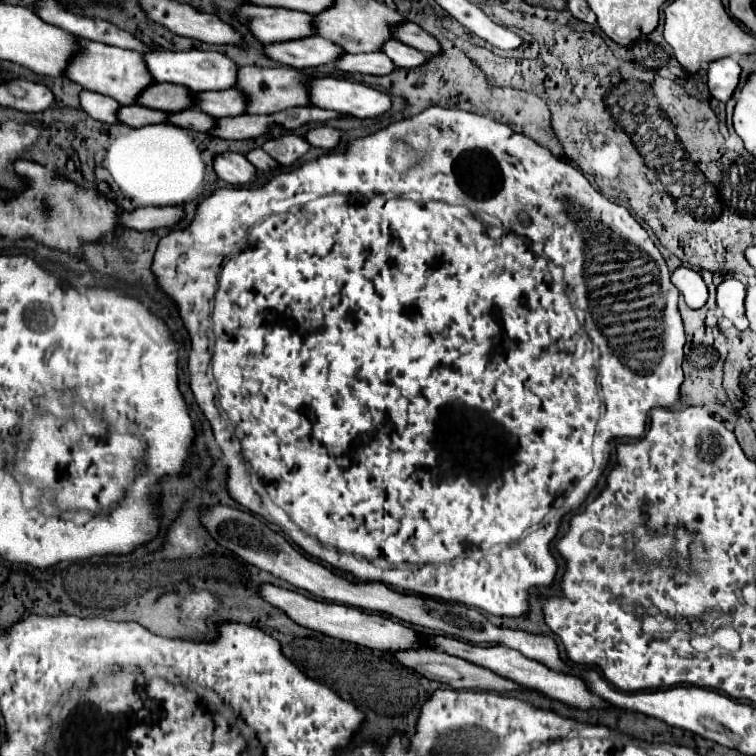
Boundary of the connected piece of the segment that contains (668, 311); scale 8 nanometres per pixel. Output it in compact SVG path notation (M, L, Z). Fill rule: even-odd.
M429 107L429 109L425 109L425 111L423 111L423 113L419 113L419 115L417 115L417 117L413 117L413 119L404 119L404 120L401 120L401 121L399 121L399 123L392 123L392 124L390 124L390 125L389 125L389 126L388 126L388 127L387 127L387 129L385 129L385 131L379 131L379 133L375 133L375 135L371 135L371 137L365 137L365 139L355 139L355 140L353 140L353 141L352 141L352 142L350 142L350 143L348 143L348 145L347 145L347 148L346 148L346 151L345 151L345 152L340 152L340 151L333 151L333 152L327 152L327 153L325 153L325 154L323 154L323 155L321 155L321 156L320 156L320 157L318 157L318 158L317 158L317 159L315 159L315 160L311 160L311 161L308 161L308 162L305 162L305 163L304 163L304 164L303 164L303 165L301 165L301 167L299 167L299 169L295 169L295 171L289 171L289 173L281 173L281 175L279 175L279 177L277 177L277 179L273 179L273 181L269 181L269 185L263 185L263 187L233 187L233 189L227 189L227 187L225 187L225 189L217 189L217 191L215 191L215 193L213 193L213 195L211 195L211 197L207 197L207 199L205 199L205 201L203 201L203 203L201 203L201 205L199 205L199 209L197 209L197 211L199 211L199 213L197 213L197 217L195 217L195 221L193 221L193 225L189 225L189 227L187 227L187 229L183 229L183 231L181 231L181 229L177 229L177 231L171 231L171 233L169 233L169 235L167 235L167 237L163 237L163 239L161 239L161 241L159 241L159 247L157 247L157 253L155 253L155 261L153 261L153 273L155 273L155 275L157 275L157 279L159 279L159 283L161 283L161 287L163 287L163 291L165 291L165 293L169 293L169 295L171 295L171 297L173 297L173 299L175 299L175 301L177 301L177 305L179 305L179 313L181 313L181 317L183 317L183 321L185 321L185 327L187 327L187 329L189 329L189 335L191 335L191 343L193 343L193 345L191 345L191 353L189 353L189 375L191 375L191 391L193 391L193 395L195 395L195 399L197 399L197 403L199 403L199 407L201 407L201 409L203 409L203 413L205 413L205 417L207 417L207 419L209 419L209 423L211 423L211 427L213 427L213 435L215 435L215 439L217 439L217 443L219 443L219 447L221 447L221 451L223 451L223 455L225 455L225 459L227 459L227 463L229 463L229 483L227 483L227 487L229 487L229 493L231 493L231 497L233 497L233 499L235 499L235 501L237 501L237 503L241 503L241 505L243 505L243 507L247 507L247 509L249 509L249 511L253 511L253 513L257 513L257 515L261 515L261 517L265 517L265 519L267 519L267 521L269 521L269 523L273 523L273 525L277 525L277 527L279 527L279 529L281 529L281 531L283 531L283 533L285 533L285 535L287 535L287 537L289 537L289 539L291 539L291 541L293 541L293 543L297 543L297 545L299 545L299 547L301 547L301 549L303 549L303 551L305 551L305 553L309 553L309 555L311 555L311 557L317 557L317 559L321 559L321 561L327 561L327 563L329 563L329 565L333 565L333 567L337 567L337 569L343 569L343 571L349 571L349 573L353 573L353 575L355 575L355 577L357 577L357 579L359 579L359 581L381 581L381 583L385 583L385 585L391 585L391 587L397 587L397 589L407 589L407 591L413 591L413 593L419 593L419 595L429 595L429 597L439 597L439 599L449 599L449 601L459 601L459 603L463 603L463 605L469 605L469 607L477 607L477 609L483 609L483 611L487 611L487 613L491 613L491 615L505 615L505 617L519 617L519 615L523 615L523 613L525 613L525 609L527 609L527 591L529 591L529 587L533 587L533 585L541 585L541 587L545 587L545 585L549 585L549 583L551 583L551 581L553 581L553 579L555 579L555 573L557 573L557 561L555 561L555 559L553 559L553 555L551 555L551 549L549 549L549 543L551 543L551 539L553 539L553 537L555 537L555 533L557 533L557 529L559 529L559 521L561 521L561 517L563 517L563 515L565 515L565 513L569 513L569 511L575 511L575 509L577 509L577 507L579 507L579 505L581 505L581 503L583 503L583 501L585 501L585 497L587 497L587 495L589 495L589 491L591 491L591 489L593 489L593 487L595 487L595 483L597 483L597 477L599 477L599 475L601 475L601 473L603 473L603 469L605 469L605 465L607 465L607 461L609 461L609 441L615 441L615 439L633 439L633 437L641 437L641 435L643 435L643 429L645 429L645 419L647 419L647 413L649 413L649 409L651 409L651 407L671 407L671 405L673 405L673 403L675 403L675 401L677 401L677 397L679 397L679 387L681 387L681 383L683 383L683 371L681 371L681 363L683 363L683 345L685 345L685 333L683 333L683 323L681 323L681 315L679 315L679 309L677 309L677 297L679 297L679 291L677 291L677 287L675 287L675 285L673 285L673 283L671 283L671 279L669 279L669 277L671 277L671 273L669 273L669 269L667 269L667 265L665 265L665 259L663 259L663 255L661 255L661 251L659 251L659 249L657 249L657 245L655 245L655 243L653 243L653 241L651 241L651 237L649 237L649 233L647 233L647 231L645 231L645 229L643 229L643 227L641 227L641 225L639 225L639 223L637 223L637 219L635 219L635 217L633 217L633 215L631 215L631 213L629 213L629 211L627 211L627 209L625 209L625 207L621 207L621 205L617 205L617 203L613 203L613 201L609 201L609 199L607 199L607 197L603 197L603 195L601 195L601 193L597 193L597 191L595 191L595 189L593 189L593 185L591 185L591 183L589 183L589 181L587 181L587 179L585 179L585 177L583 177L583 173L581 173L581 171L579 171L579 169L575 169L575 167L573 167L573 165L569 165L569 163L563 163L563 161L559 161L559 159L555 159L555 157L553 157L553 155L551 155L551 151L549 151L549 149L545 149L545 147L541 147L541 145L537 145L537 143L535 143L535 141L531 141L531 139L529 139L529 137L525 137L525 135L521 135L521 133L515 133L515 131L513 131L513 129L509 129L509 127L507 127L507 125L503 125L503 123L497 123L497 121L493 121L493 119L489 119L489 117L483 117L483 115L477 115L477 113L467 113L467 111L459 111L459 109L445 109L445 107ZM411 149L425 149L425 151L419 151L419 153L415 153L415 155L417 155L417 163L413 163L413 165L411 165L411 157L409 157L409 151L411 151ZM393 153L395 153L395 167L397 167L397 169L407 169L407 167L409 167L409 165L411 165L411 169L407 169L407 171L405 171L405 173L403 173L403 171L397 171L397 169L395 169L395 167L393 167ZM531 243L533 243L533 244L534 244L534 243L543 243L543 253L544 253L544 254L543 254L543 256L544 256L544 257L545 257L545 258L546 258L546 259L548 259L548 260L549 260L549 261L550 261L550 262L552 262L552 263L553 263L553 265L557 265L557 267L561 267L561 269L563 269L563 283L565 283L565 285L567 285L567 289L569 289L569 291L571 291L571 293L573 293L573 295L575 295L575 299L577 299L577 301L575 301L575 303L573 303L573 307L577 307L577 309L583 309L583 311L587 311L587 319L585 319L585 329L587 329L587 333L589 333L589 337L591 337L591 339L593 339L593 343L595 343L595 345L597 345L597 347L599 347L599 351L601 351L601 357L599 357L599 363L598 363L598 365L597 365L597 367L595 367L595 365L593 365L593 357L591 357L591 349L593 349L593 343L591 343L591 339L589 339L589 337L587 337L587 335L585 335L585 331L583 331L583 329L581 329L581 325L579 325L579 321L577 321L577 317L575 317L575 311L573 311L573 307L571 307L571 303L569 303L569 297L567 297L567 295L565 295L565 289L563 289L563 285L559 285L559 283L555 283L555 281L553 281L553 279L551 279L551 275L549 275L549 271L547 271L547 261L545 261L545 259L543 259L543 257L541 257L541 255L533 255L533 251L531 251ZM643 275L651 275L651 289L631 289L631 293L635 293L635 297L649 297L649 301L655 301L655 299L657 299L657 303L649 303L649 305L647 305L647 309L645 309L645 311L639 311L639 313L637 313L637 317L635 317L635 319L631 319L631 321L617 321L617 319L621 319L621 317L625 317L625 309L623 309L623 307L621 307L621 305L619 305L619 291L615 291L615 293L611 293L611 295L593 295L593 293L595 293L595 289L599 289L599 287L605 287L605 285L611 285L611 283L617 283L617 281L625 281L625 279L633 279L633 277L643 277ZM213 295L215 295L215 307L213 307L213 333L215 333L215 347L213 347L213 375L215 375L215 381L217 381L217 387L219 387L219 403L221 403L221 407L223 407L223 409L225 409L225 411L227 411L227 415L229 415L229 419L231 419L231 421L233 421L233 425L235 425L235 429L231 429L231 421L227 421L227 419L225 419L225 417L219 417L219 409L215 409L215 385L211 385L211 377L207 377L207 369L208 369L208 367L209 367L209 366L210 366L210 364L211 364L211 360L212 360L212 355L211 355L211 354L210 354L210 351L209 351L209 347L210 347L210 341L209 341L209 340L208 340L208 337L207 337L207 309L211 309L211 301L213 301ZM503 427L505 427L505 429L509 429L509 433L511 433L511 435L509 435L509 437L503 437ZM235 435L237 435L237 437L239 437L239 441L241 441L241 445L243 445L243 453L239 453L239 447L237 447L237 441L235 441ZM503 451L505 451L505 453L511 453L511 451L515 451L515 453L513 453L513 455L511 455L511 459L509 459L509 461L511 461L511 465L509 465L509 469L507 469L507 471L503 471L503 457L505 457L505 453L503 453ZM243 455L245 455L245 459L247 459L247 461L249 461L249 463L251 463L251 467L253 467L253 471L255 471L255 475L257 475L257 477L259 477L259 481L261 481L261 483L263 483L263 485L265 485L265 487L267 487L267 491L269 491L269 495L271 495L271 499L273 499L273 501L275 501L275 505L279 505L279 507L281 507L281 509L285 509L285 511L287 511L287 515L289 515L289 517L291 517L291 521L287 521L287 519L275 519L275 509L271 509L271 503L267 503L267 505L263 505L263 499L261 499L261 495L257 495L257 491L255 491L255 489L253 489L253 487L251 487L251 483L249 483L249 473L247 473L247 471L245 471L245 461L243 461ZM563 493L565 493L565 497L563 497L563 501L561 501L561 505L555 505L555 507L553 507L553 509L551 509L551 505L553 505L553 501L555 501L555 499L557 499L557 497L559 497L559 495L563 495Z

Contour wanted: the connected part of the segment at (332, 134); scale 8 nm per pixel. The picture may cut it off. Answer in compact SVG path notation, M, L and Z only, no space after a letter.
M317 127L313 131L307 133L307 141L313 145L313 147L321 147L321 149L335 149L339 143L341 143L341 131L339 129L333 129L333 127Z

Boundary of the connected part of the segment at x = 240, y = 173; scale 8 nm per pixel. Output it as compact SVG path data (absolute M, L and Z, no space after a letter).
M223 153L215 157L215 173L229 185L249 185L257 179L257 169L239 153Z

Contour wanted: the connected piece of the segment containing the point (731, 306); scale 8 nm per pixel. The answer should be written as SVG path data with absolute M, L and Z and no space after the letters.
M727 279L717 287L717 307L741 331L749 327L749 321L745 315L745 295L747 295L747 289L737 279Z

